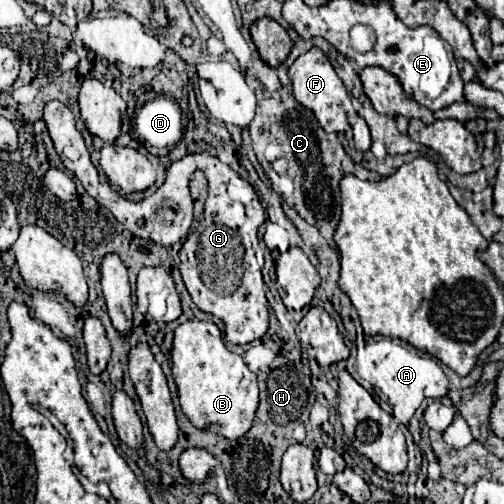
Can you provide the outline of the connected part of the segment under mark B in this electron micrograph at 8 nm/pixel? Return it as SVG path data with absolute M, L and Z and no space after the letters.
M188 320L176 328L174 346L172 346L172 374L178 388L178 400L180 400L182 412L188 416L188 420L196 428L208 428L228 440L236 440L250 430L256 408L258 408L258 378L254 372L248 370L240 354L230 352L224 346L222 332L212 320L208 322Z

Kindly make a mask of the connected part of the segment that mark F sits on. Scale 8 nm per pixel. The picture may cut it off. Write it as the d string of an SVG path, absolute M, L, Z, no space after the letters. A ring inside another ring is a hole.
M310 48L306 54L298 56L294 60L294 64L290 66L290 80L292 80L292 86L294 86L294 98L300 104L304 104L308 110L314 112L316 120L320 122L320 126L326 132L344 132L348 144L356 150L364 152L364 150L370 148L372 140L370 140L368 124L352 108L350 96L348 96L342 80L336 76L328 56L322 50Z

